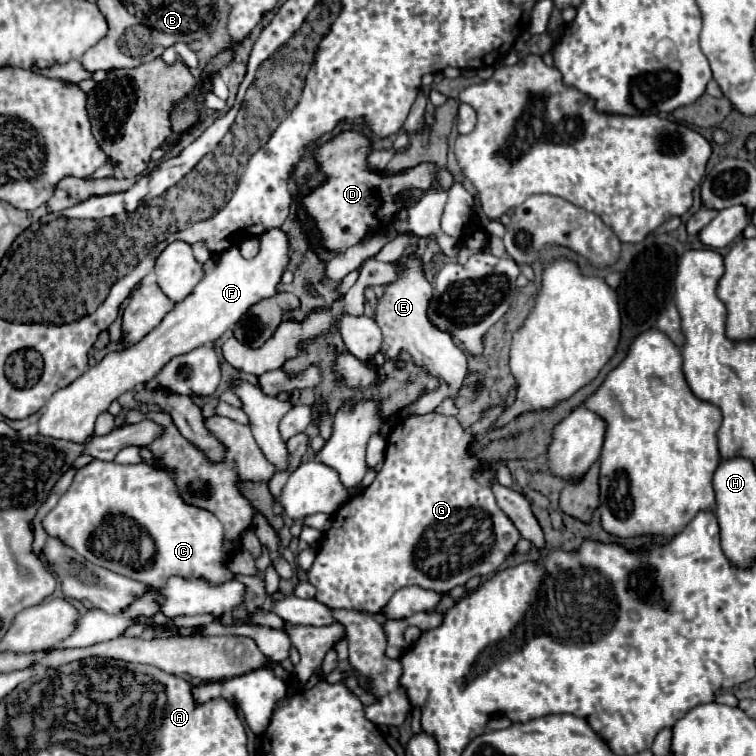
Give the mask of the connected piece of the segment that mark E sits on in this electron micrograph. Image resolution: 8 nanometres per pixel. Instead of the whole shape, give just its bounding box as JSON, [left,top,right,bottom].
[375,245,467,421]

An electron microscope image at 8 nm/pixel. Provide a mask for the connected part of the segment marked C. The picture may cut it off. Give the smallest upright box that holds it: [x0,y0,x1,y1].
[41,459,233,587]

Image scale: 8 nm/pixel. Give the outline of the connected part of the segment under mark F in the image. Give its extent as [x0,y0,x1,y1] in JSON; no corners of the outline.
[37,227,289,443]

